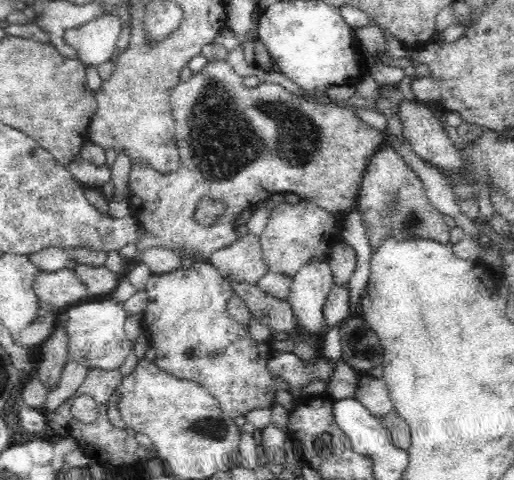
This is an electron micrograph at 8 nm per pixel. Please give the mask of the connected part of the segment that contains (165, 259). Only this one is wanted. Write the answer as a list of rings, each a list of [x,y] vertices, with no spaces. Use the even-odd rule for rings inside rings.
[[[126,244],[118,252],[120,252],[120,256],[134,258],[134,260],[140,260],[142,264],[148,264],[148,270],[154,274],[168,274],[172,270],[178,270],[180,262],[182,262],[176,252],[164,250],[164,248],[154,248],[148,252],[136,252],[134,244]]]

